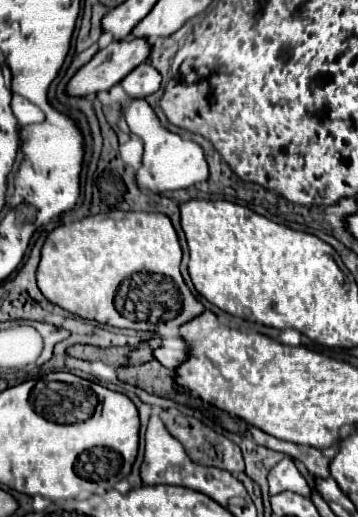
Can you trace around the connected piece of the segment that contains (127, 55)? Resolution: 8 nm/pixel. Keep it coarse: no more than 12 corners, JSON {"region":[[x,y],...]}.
{"region":[[145,39],[113,41],[67,83],[69,97],[109,91],[149,57]]}

